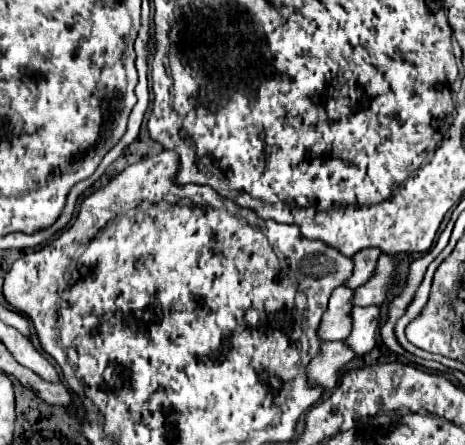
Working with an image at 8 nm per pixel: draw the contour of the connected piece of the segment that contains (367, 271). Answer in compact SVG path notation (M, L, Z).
M376 248L360 250L360 254L354 254L354 256L352 256L352 260L354 260L354 270L352 270L352 276L348 278L346 286L352 288L352 290L358 288L358 286L362 286L362 284L374 274L378 256L380 256L380 250L376 250Z

